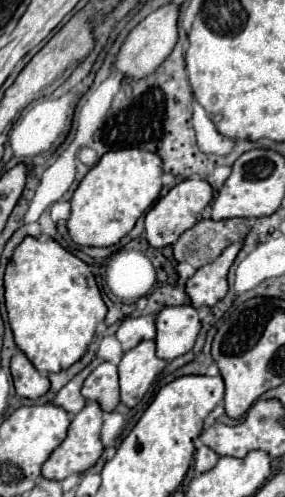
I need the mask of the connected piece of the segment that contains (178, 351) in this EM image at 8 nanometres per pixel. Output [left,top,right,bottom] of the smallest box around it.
[157,304,201,360]

